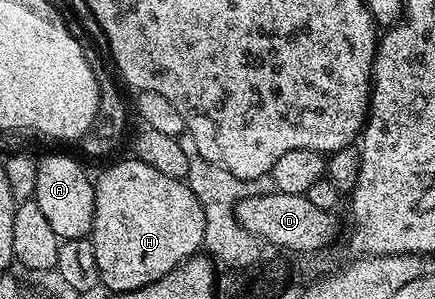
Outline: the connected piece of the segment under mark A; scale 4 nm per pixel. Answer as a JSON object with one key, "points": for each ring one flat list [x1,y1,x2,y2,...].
{"points":[[47,155,39,159,34,201,60,241,90,236,95,216,95,184,92,176,87,176,86,169,73,156]]}

